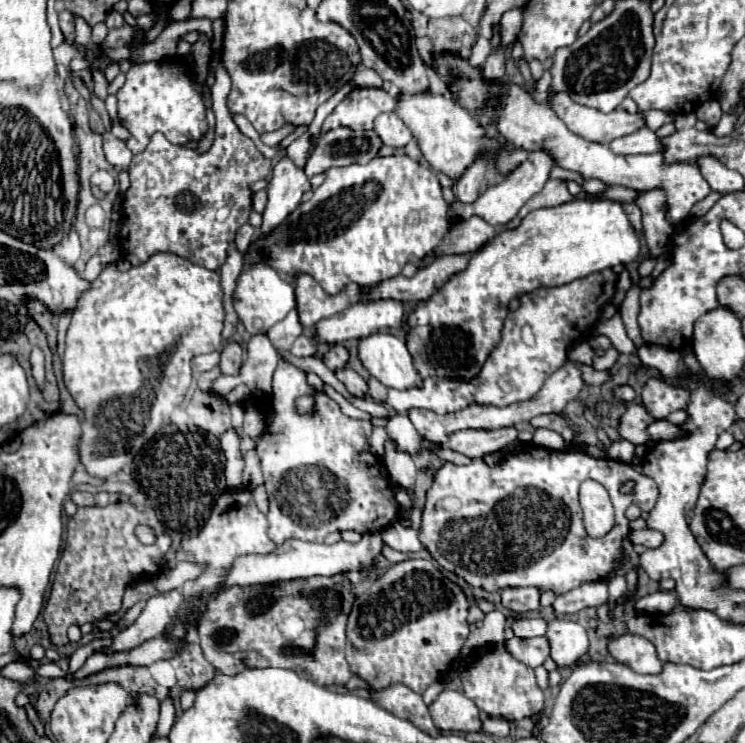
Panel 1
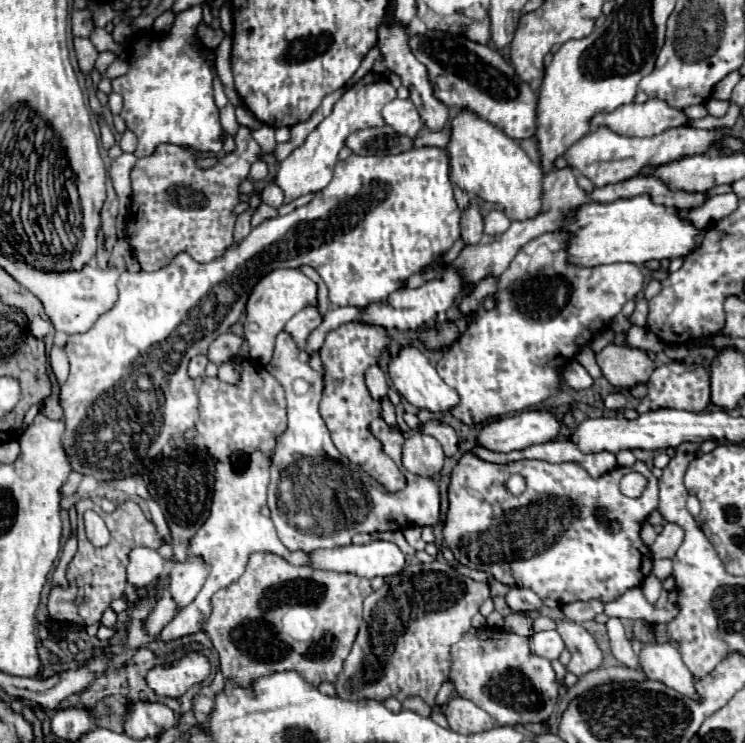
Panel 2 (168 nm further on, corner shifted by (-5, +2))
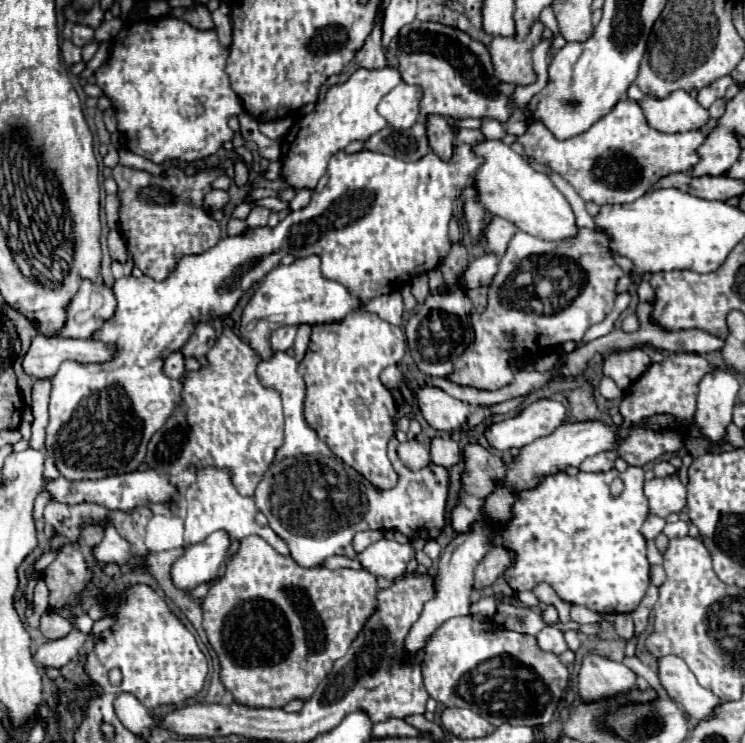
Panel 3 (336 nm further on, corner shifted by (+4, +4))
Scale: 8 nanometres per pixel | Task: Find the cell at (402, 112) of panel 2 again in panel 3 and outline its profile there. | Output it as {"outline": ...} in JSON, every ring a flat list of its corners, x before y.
{"outline":[[401,82,393,88,377,106,379,114,389,122,393,128,411,128,419,120,419,102,421,102,421,88,415,84]]}

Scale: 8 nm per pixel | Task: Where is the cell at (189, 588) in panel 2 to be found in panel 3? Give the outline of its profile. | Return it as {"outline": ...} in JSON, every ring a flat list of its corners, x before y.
{"outline":[[213,532,207,540,187,546,185,554,175,560,171,568,171,576,175,586,193,590,195,586,209,582,217,576,219,566,223,564,231,546,231,538,227,532]]}

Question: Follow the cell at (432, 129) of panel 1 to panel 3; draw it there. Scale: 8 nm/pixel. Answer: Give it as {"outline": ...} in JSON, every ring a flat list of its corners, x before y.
{"outline":[[487,140,475,146,479,156,485,156,485,164,475,172,475,186,479,200,493,214,513,222,519,230,549,242,559,242,577,236,579,226,567,198,553,186,547,174,533,170,523,156,501,140]]}

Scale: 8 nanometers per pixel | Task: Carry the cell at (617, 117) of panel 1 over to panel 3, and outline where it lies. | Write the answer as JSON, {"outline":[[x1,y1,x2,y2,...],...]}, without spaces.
{"outline":[[685,90,669,94,665,100,645,96,641,108,649,124,659,132,689,132,707,124,709,112]]}

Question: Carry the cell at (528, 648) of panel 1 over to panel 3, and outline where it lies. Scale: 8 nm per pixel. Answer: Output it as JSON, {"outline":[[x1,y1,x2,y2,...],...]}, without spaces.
{"outline":[[543,628,539,634,537,634,537,642,539,642,539,648,545,650,545,652,553,652,553,654,563,654,567,650,567,642,563,638,563,632,557,630,557,628]]}

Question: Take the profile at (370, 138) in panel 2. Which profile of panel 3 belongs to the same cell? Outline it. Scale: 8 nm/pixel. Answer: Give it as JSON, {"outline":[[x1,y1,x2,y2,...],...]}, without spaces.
{"outline":[[417,122,413,128,409,128,405,132,387,126,369,138,365,142,365,148,373,150,373,152,389,154,389,156,405,160,405,162,421,160,421,156,427,156,431,152,423,122]]}

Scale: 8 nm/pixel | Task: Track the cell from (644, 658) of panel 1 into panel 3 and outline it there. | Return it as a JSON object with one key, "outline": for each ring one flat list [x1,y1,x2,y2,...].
{"outline":[[677,656,659,658,659,680,669,692,669,698,675,700,693,720,709,720,713,710,721,700,703,688,687,664]]}

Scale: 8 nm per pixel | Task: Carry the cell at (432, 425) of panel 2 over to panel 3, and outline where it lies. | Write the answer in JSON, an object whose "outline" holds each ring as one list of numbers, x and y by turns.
{"outline":[[433,438,431,442,431,460,439,466,455,466,461,462,461,448,453,438]]}

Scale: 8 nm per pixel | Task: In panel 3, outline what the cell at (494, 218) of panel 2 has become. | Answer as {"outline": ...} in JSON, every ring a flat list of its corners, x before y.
{"outline":[[495,216,487,228,487,248,489,252,497,254,497,256,503,256,505,254,505,248,509,244,509,240,513,238,513,234,517,232,517,226,505,218,499,218]]}

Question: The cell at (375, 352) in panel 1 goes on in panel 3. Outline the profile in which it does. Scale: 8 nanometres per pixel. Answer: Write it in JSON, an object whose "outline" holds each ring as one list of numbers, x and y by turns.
{"outline":[[421,386,413,390,423,418,439,432,457,432,469,420,469,406,439,388]]}

